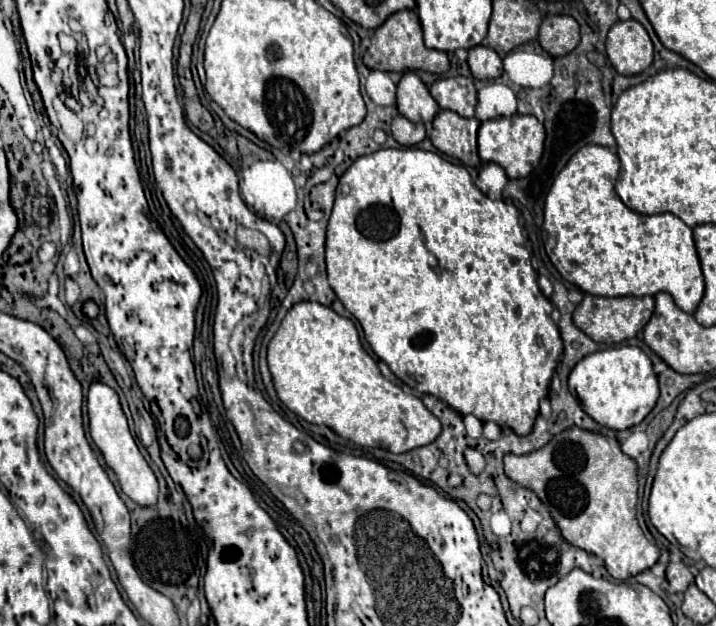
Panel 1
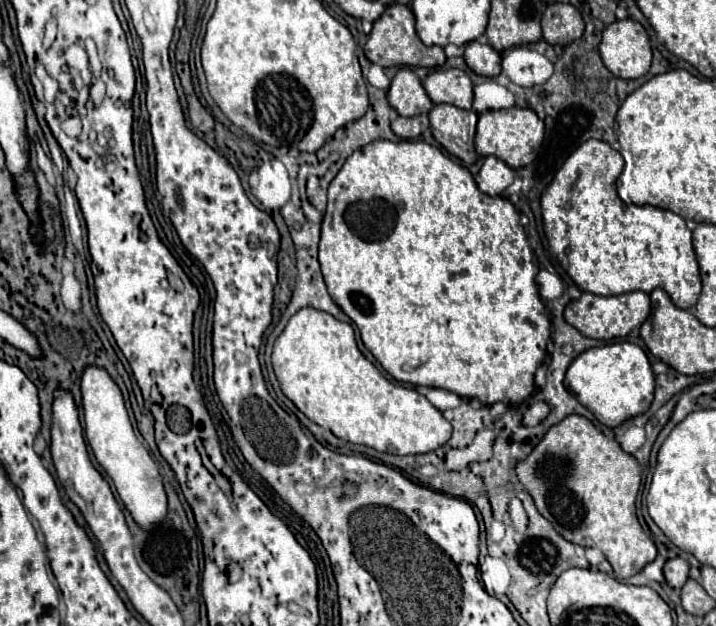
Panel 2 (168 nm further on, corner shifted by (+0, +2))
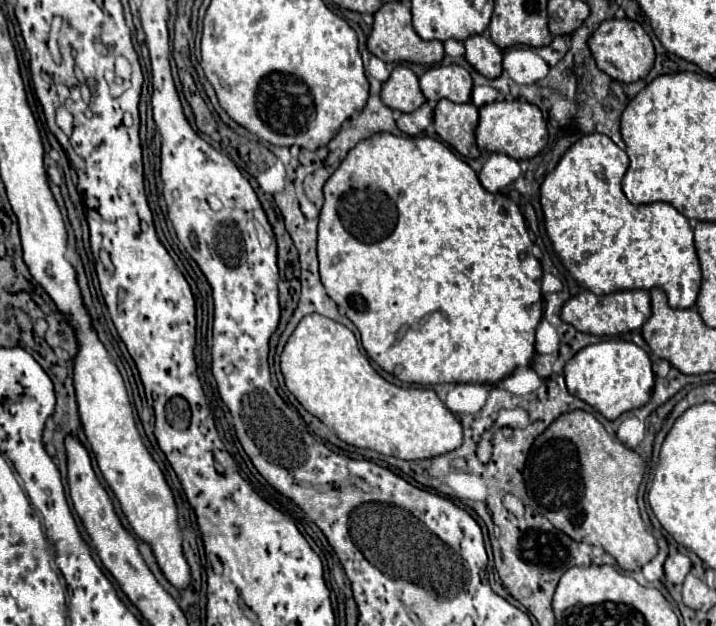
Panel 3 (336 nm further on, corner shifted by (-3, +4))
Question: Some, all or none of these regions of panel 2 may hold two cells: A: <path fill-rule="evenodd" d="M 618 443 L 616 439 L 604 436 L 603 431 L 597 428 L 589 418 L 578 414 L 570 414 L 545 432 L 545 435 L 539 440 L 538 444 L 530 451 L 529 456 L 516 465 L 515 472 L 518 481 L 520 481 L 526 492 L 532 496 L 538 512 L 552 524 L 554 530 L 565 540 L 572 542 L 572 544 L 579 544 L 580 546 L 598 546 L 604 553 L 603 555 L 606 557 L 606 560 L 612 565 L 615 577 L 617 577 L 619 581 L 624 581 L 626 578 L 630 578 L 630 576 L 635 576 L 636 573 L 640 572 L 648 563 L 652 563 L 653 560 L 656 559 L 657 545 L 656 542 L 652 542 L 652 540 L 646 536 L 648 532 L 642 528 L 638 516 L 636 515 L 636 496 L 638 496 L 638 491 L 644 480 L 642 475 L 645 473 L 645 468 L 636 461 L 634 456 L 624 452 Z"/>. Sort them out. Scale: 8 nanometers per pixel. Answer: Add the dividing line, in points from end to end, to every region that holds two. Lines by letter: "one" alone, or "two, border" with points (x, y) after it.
A: one

